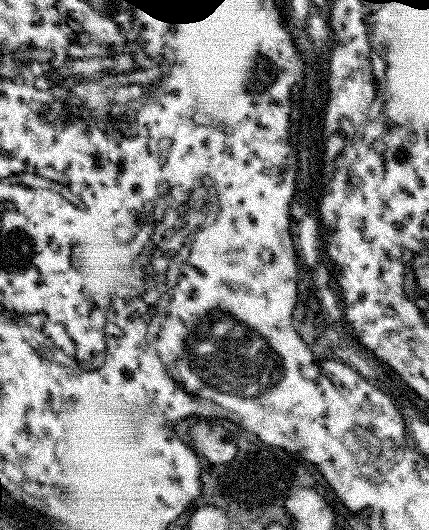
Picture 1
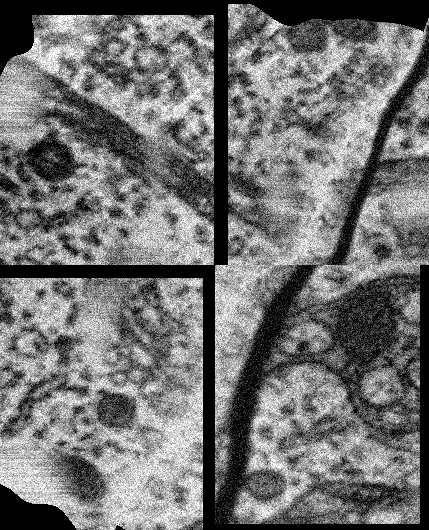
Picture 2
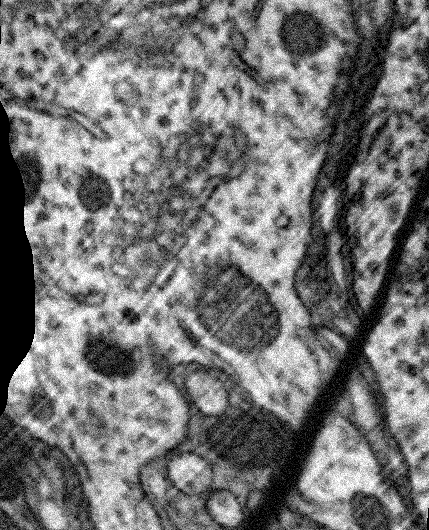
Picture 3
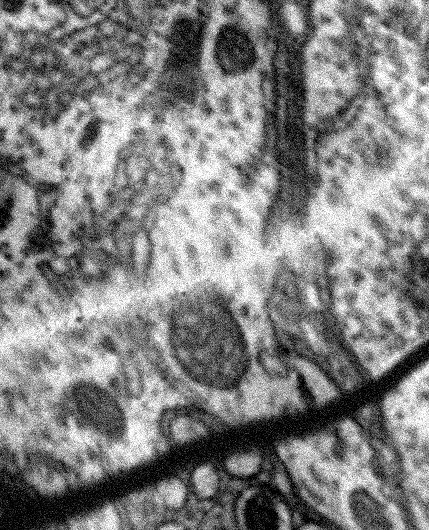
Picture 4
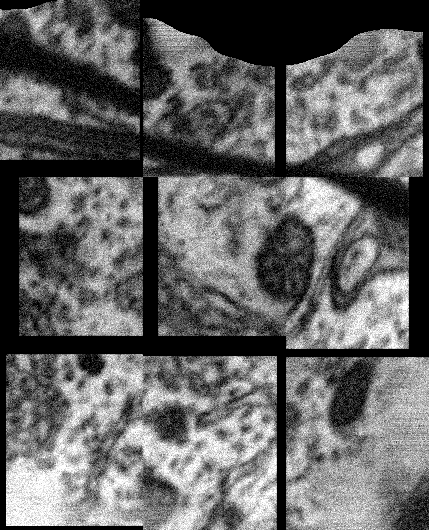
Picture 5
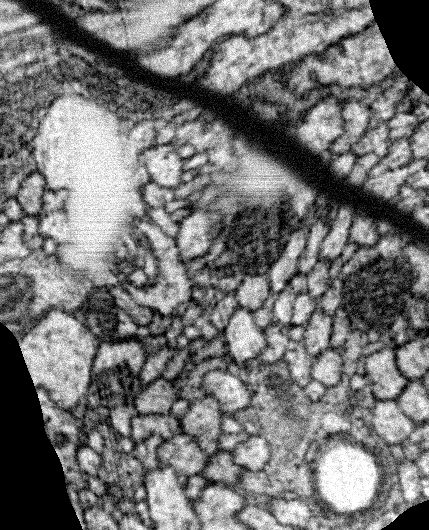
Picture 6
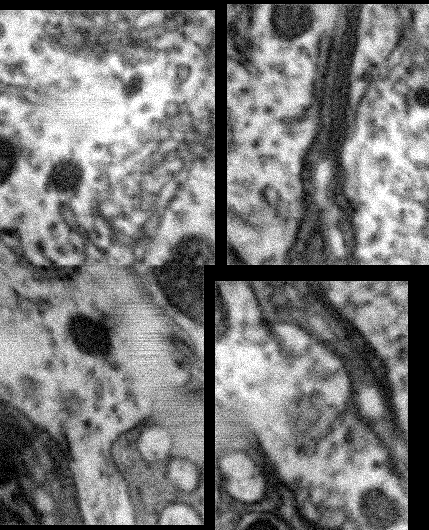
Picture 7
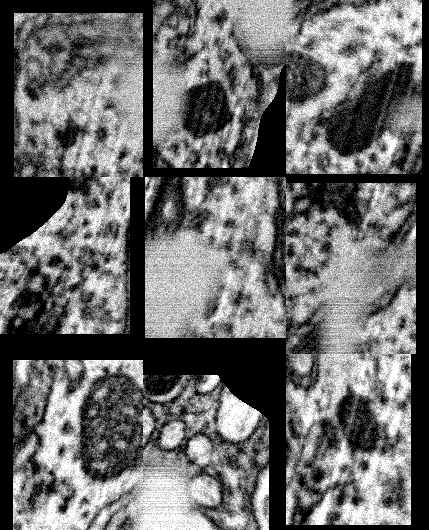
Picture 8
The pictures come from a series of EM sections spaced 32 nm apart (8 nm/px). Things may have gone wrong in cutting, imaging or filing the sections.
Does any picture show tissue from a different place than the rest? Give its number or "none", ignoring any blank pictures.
6

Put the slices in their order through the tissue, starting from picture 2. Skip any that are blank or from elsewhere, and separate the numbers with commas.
2, 3, 1, 7, 5, 4, 8

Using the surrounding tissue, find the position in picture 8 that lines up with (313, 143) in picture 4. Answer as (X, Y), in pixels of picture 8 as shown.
(306, 325)

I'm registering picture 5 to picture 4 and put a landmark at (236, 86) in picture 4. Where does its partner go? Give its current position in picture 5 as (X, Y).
(59, 189)

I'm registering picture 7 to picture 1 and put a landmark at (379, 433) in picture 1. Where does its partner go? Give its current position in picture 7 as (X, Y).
(320, 401)

